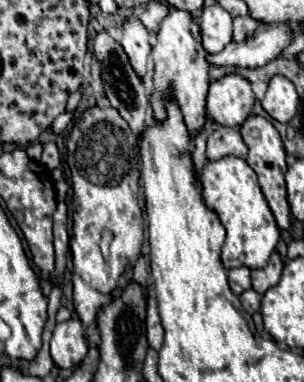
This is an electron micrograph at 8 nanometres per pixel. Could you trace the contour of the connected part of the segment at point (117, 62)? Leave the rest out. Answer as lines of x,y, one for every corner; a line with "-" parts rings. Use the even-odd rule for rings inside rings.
101,31
101,33
95,35
93,53
95,53
95,57
101,65
101,81
103,81
103,89
105,89
105,95
107,95
111,107
115,107
121,113
121,117
129,123
129,127
137,135
141,135
141,131
147,125
147,117
149,117
149,111
147,111
149,99
147,99
147,89
145,89
141,77
131,67
127,53
123,51
123,47
107,31

